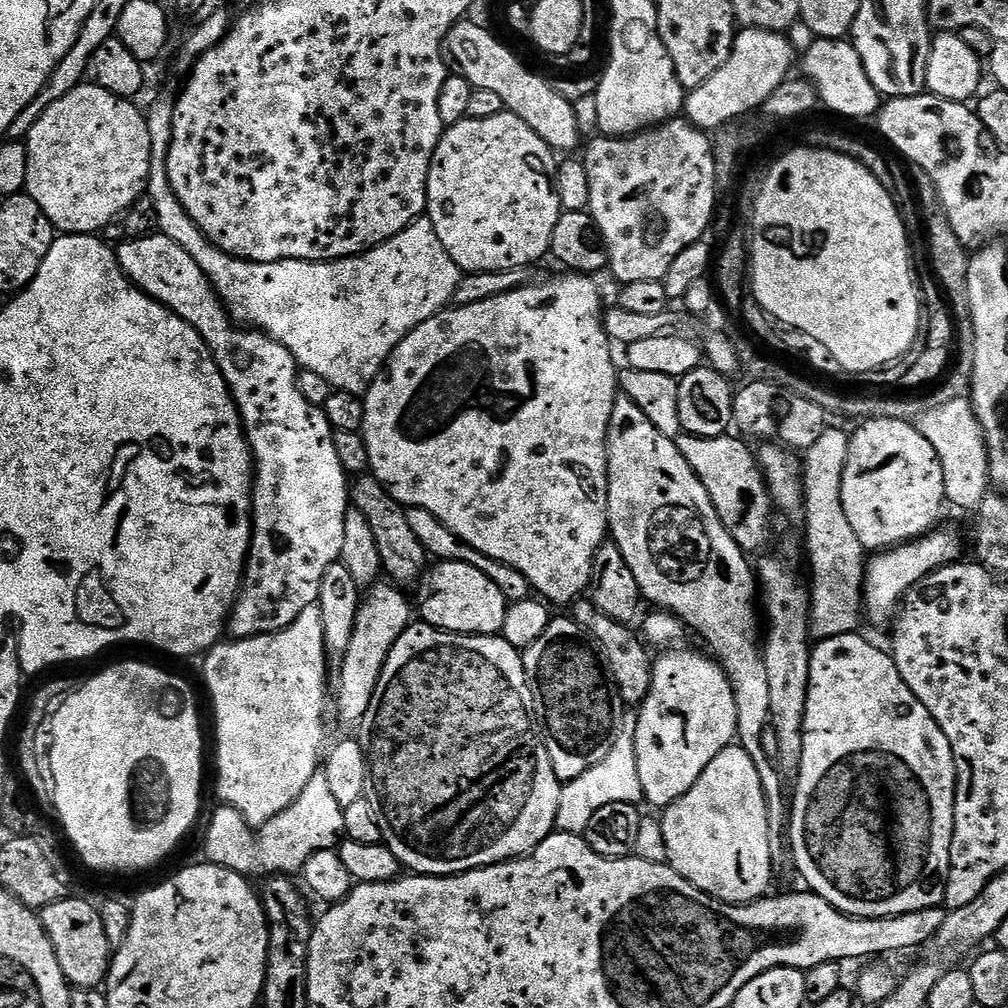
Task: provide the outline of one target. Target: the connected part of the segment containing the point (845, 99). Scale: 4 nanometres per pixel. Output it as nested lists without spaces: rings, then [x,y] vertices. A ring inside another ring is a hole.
[[[851,39],[811,41],[813,44],[804,52],[803,75],[816,85],[816,94],[821,105],[824,104],[832,112],[845,116],[848,120],[864,120],[875,117],[882,107],[880,91],[870,82],[870,74],[866,74],[866,66],[862,58],[858,58],[858,50]]]

